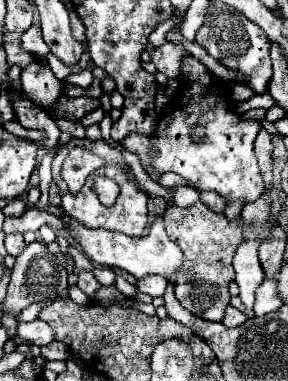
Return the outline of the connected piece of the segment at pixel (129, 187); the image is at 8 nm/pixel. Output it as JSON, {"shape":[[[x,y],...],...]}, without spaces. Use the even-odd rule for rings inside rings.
{"shape":[[[73,139],[71,143],[61,145],[61,147],[57,149],[55,157],[53,157],[53,181],[55,181],[57,187],[59,187],[59,193],[61,193],[61,199],[63,199],[61,209],[65,211],[65,215],[71,217],[71,219],[75,219],[77,223],[89,227],[89,229],[103,227],[103,229],[107,229],[107,231],[121,231],[121,233],[125,233],[125,235],[129,235],[129,237],[141,237],[143,231],[145,231],[145,227],[147,227],[147,201],[149,201],[149,195],[147,195],[145,191],[141,191],[141,189],[129,179],[129,175],[123,171],[123,163],[125,163],[125,161],[123,161],[121,149],[119,149],[117,145],[105,141],[105,139],[97,139],[97,141],[91,141],[91,139]],[[75,143],[89,147],[91,151],[103,155],[103,157],[109,161],[109,177],[113,177],[113,179],[119,183],[119,189],[121,189],[121,193],[119,193],[119,197],[117,197],[117,203],[115,203],[113,207],[105,207],[105,205],[99,203],[97,193],[95,193],[95,189],[93,189],[93,177],[97,177],[97,175],[89,175],[89,177],[87,177],[87,183],[81,187],[79,193],[71,193],[71,191],[67,189],[65,181],[61,179],[63,159],[65,159],[65,155],[69,153],[69,147],[75,145]]]}

